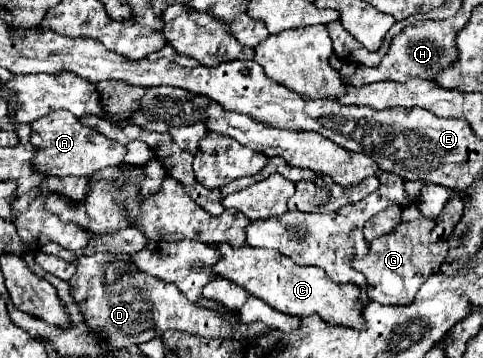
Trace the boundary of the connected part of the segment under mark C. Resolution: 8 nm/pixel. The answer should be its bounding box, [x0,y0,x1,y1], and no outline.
[214,245,364,327]

